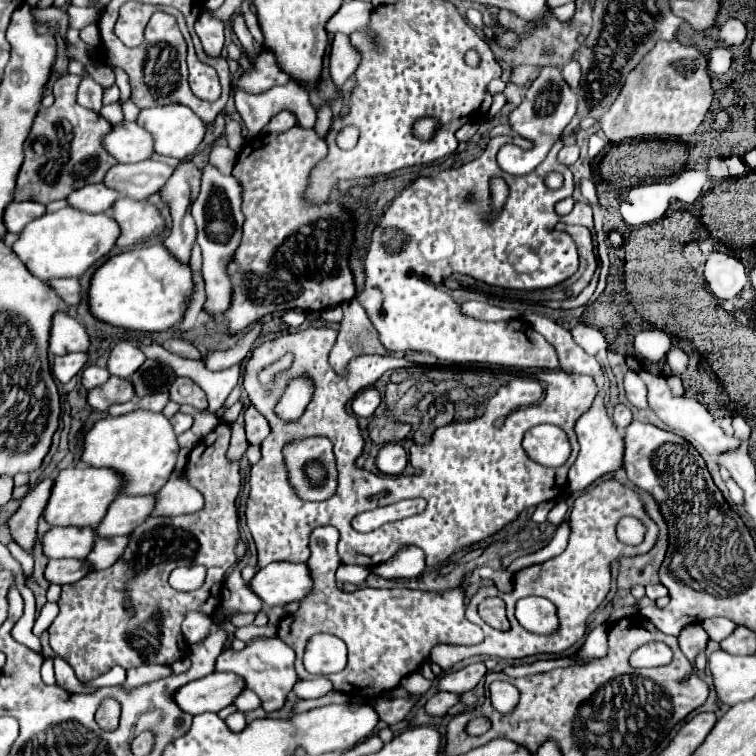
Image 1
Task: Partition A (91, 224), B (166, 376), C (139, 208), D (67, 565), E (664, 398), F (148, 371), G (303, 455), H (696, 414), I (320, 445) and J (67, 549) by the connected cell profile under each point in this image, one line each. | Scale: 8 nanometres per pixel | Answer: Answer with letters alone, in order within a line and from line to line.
A
B F
C
D
E H
G I
J

